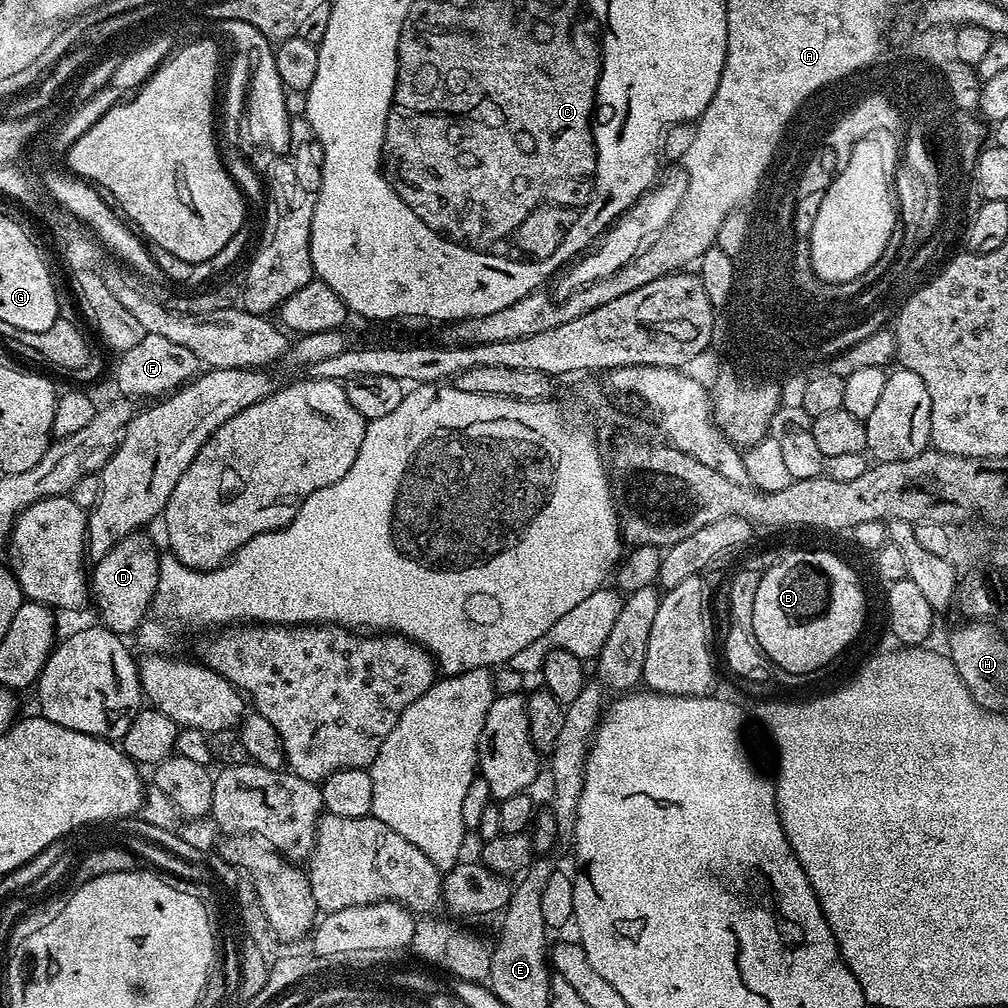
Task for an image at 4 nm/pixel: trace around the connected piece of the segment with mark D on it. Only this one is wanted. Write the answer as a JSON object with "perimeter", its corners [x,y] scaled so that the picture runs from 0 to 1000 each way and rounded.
{"perimeter":[[[137,527],[129,529],[125,534],[121,534],[121,538],[117,538],[117,542],[113,542],[109,546],[109,550],[105,550],[99,556],[94,557],[93,566],[89,571],[89,587],[93,592],[93,599],[95,595],[96,605],[99,606],[98,618],[111,627],[120,629],[134,628],[148,610],[151,595],[155,592],[161,548],[160,545],[155,545],[155,540],[149,533],[143,531],[147,530]]]}

